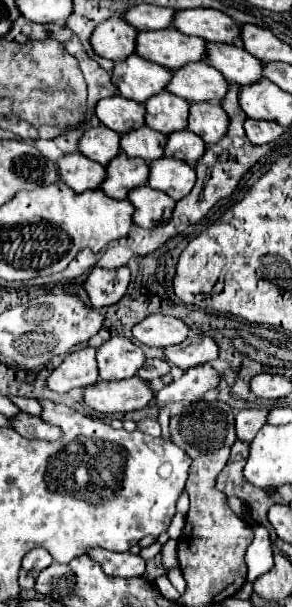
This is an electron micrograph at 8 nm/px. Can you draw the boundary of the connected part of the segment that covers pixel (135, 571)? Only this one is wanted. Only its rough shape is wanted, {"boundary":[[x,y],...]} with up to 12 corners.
{"boundary":[[87,549],[107,575],[139,577],[145,561],[133,553]]}

